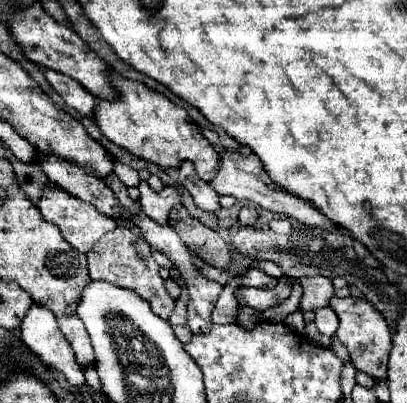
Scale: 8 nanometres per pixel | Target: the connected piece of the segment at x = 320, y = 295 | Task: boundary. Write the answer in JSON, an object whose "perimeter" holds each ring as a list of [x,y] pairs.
{"perimeter":[[[302,277],[300,285],[304,289],[300,311],[316,311],[320,307],[328,307],[334,297],[334,287],[330,277]]]}

